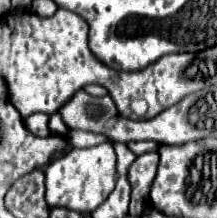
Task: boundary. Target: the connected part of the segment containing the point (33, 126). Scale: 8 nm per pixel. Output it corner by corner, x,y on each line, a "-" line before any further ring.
33,113
31,117
25,119
27,129
38,137
47,137
51,134
47,123
49,123
49,115
47,115
47,113

